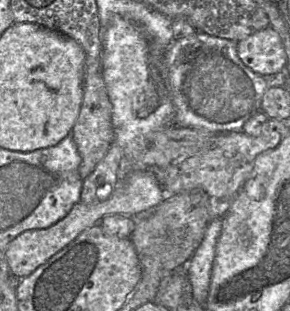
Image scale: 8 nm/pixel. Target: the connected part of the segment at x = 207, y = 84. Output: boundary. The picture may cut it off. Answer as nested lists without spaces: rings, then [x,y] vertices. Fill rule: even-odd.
[[[196,31],[173,42],[164,52],[166,77],[174,106],[174,125],[201,128],[211,132],[242,131],[245,122],[262,111],[262,99],[269,88],[263,76],[248,68],[239,58],[237,42]]]

